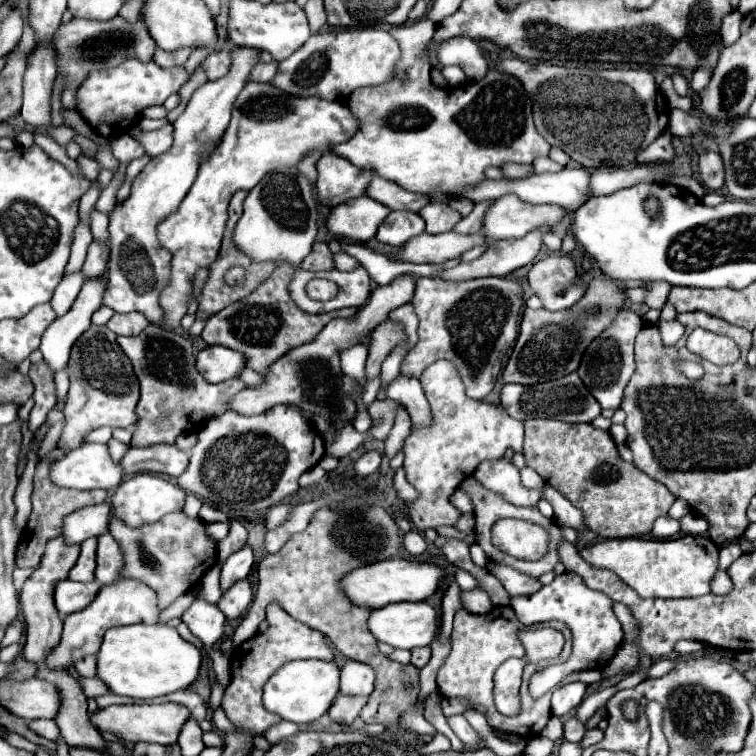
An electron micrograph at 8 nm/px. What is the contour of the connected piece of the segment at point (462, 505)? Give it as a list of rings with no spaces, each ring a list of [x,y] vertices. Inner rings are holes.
[[[457,489],[453,496],[451,497],[451,503],[462,513],[471,513],[473,512],[473,505],[470,498],[462,492],[460,489]]]

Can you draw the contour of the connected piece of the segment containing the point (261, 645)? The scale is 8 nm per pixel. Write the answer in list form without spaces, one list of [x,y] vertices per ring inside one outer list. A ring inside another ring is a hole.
[[[271,602],[267,606],[267,622],[269,628],[263,634],[255,634],[245,644],[239,644],[231,656],[231,684],[227,686],[221,708],[225,710],[227,718],[237,726],[251,730],[253,734],[263,734],[269,726],[277,724],[281,718],[267,712],[261,704],[261,692],[267,678],[285,662],[303,660],[303,658],[317,658],[317,660],[333,660],[333,648],[329,648],[325,636],[321,632],[313,632],[305,624],[293,620],[279,604]]]

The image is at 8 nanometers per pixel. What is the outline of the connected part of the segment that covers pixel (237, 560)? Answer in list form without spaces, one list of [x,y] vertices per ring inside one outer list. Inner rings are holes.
[[[245,546],[239,552],[231,554],[221,568],[221,590],[227,592],[227,588],[231,588],[231,584],[245,580],[247,574],[251,572],[251,566],[253,566],[251,546]]]

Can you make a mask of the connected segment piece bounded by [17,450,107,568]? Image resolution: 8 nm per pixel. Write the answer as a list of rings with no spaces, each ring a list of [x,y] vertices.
[[[59,450],[51,452],[43,462],[37,464],[35,470],[35,488],[33,488],[33,512],[31,518],[27,522],[27,528],[23,530],[19,548],[17,548],[17,566],[19,568],[37,568],[39,560],[45,552],[45,544],[47,540],[61,536],[63,534],[63,518],[79,508],[85,508],[89,504],[99,504],[107,500],[107,492],[105,490],[71,490],[71,488],[59,488],[49,480],[49,464],[53,462],[53,458],[59,454]]]

